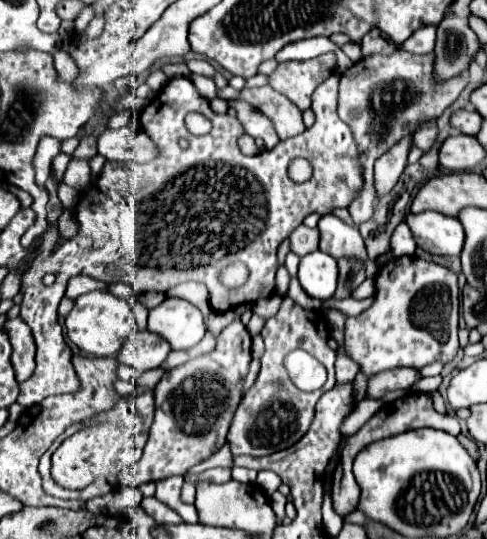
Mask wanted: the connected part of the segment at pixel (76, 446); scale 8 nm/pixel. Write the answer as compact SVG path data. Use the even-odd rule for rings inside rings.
M100 424L97 427L87 427L73 437L69 437L61 447L53 453L51 459L51 477L57 485L65 489L83 489L97 477L107 477L108 466L113 461L108 460L109 454L121 445L122 428L115 424Z

